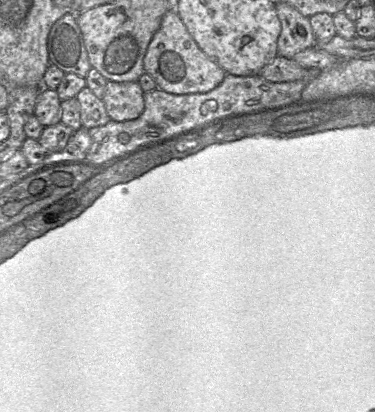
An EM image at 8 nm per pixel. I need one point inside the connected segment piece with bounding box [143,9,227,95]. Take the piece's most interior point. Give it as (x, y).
(174, 60)

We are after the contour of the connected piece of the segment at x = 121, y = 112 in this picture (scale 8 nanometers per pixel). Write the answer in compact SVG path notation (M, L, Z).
M108 81L102 100L110 119L117 122L136 119L144 110L144 91L138 81Z

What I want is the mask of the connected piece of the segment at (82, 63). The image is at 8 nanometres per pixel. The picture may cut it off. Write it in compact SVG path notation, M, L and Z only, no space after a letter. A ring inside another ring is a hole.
M69 11L50 29L47 40L49 64L66 73L86 77L92 68L76 14Z

